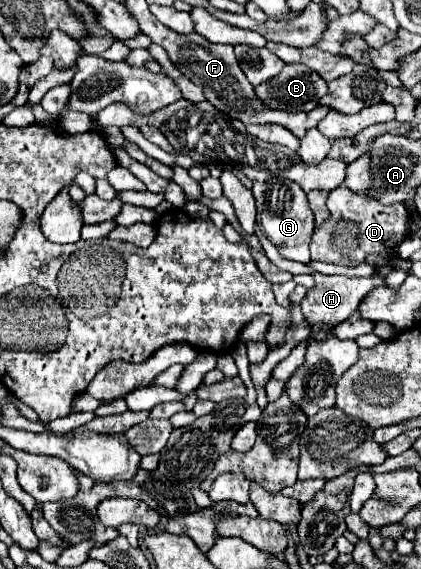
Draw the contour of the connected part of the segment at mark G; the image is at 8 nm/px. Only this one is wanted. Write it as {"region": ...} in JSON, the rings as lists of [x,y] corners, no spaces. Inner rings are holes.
{"region":[[[273,178],[267,182],[253,182],[253,196],[257,200],[257,224],[261,232],[277,246],[280,254],[289,260],[308,264],[311,260],[309,246],[311,234],[315,230],[313,212],[309,208],[307,194],[297,182],[287,178]]]}

